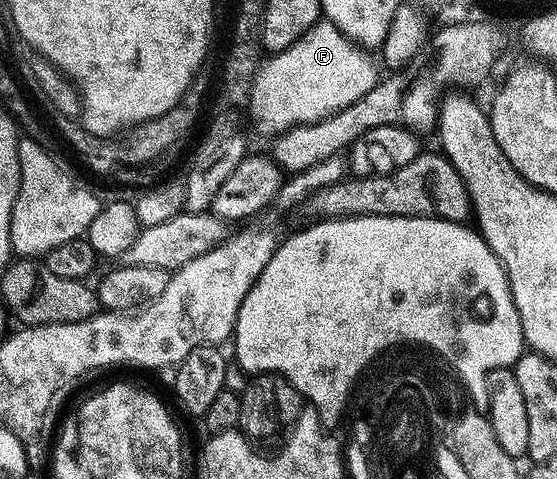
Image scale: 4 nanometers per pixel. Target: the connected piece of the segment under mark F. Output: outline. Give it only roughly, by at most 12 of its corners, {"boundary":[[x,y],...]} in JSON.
{"boundary":[[330,21],[256,69],[247,104],[275,137],[378,84]]}

